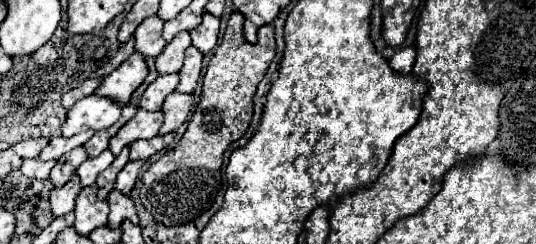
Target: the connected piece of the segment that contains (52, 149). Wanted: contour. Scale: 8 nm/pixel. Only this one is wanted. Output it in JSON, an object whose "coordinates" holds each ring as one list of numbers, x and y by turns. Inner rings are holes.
{"coordinates":[[84,130,84,132,74,134,74,136,70,136,70,138,66,138,66,136,56,136,56,138,52,138,52,140,48,142,48,146,40,152,38,158,40,158,40,160,58,160,62,154,70,152,72,148,86,144,86,140,92,138,92,134,94,134,94,130]]}

